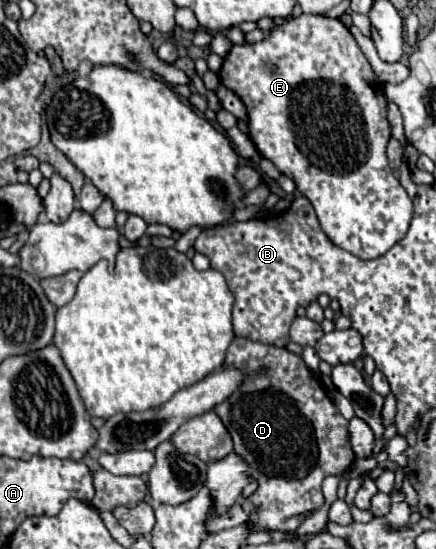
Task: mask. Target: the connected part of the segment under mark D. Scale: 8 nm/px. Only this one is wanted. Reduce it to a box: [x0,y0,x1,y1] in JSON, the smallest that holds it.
[216,337,356,531]

